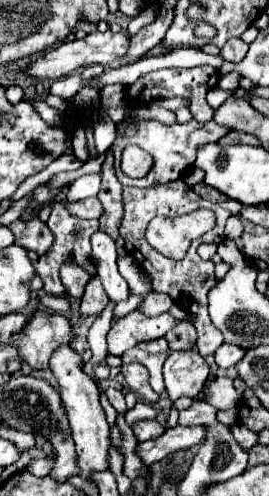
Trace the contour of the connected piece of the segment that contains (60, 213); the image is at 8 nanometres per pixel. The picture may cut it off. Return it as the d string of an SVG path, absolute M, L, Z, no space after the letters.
M56 202L54 210L52 210L52 214L48 218L48 228L56 236L52 248L42 256L36 254L36 252L28 252L28 256L30 256L30 260L32 260L32 264L36 268L36 274L44 280L44 292L64 296L66 290L64 290L64 284L60 282L60 266L64 266L64 262L76 262L76 264L80 264L80 268L88 270L92 276L96 274L96 266L94 266L94 260L92 260L90 238L92 238L92 234L96 234L96 230L100 226L98 226L98 220L82 220L82 218L76 218L76 216L68 214L64 204Z

